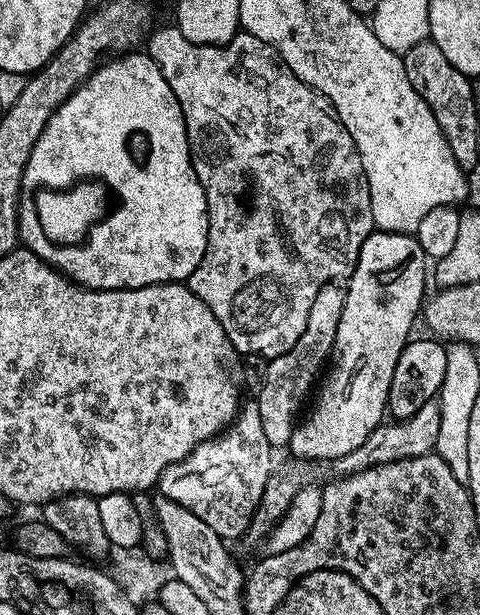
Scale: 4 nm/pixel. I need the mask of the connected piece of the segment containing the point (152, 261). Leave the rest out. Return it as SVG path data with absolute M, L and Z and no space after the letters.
M125 53L119 57L113 57L109 59L107 63L100 64L100 66L97 67L96 72L92 74L86 82L81 83L79 89L77 89L75 93L73 93L72 96L69 97L68 100L66 100L64 104L53 113L53 115L50 117L50 121L46 121L46 129L42 129L42 137L38 137L38 141L36 143L81 143L81 141L83 141L83 143L128 143L128 155L132 155L132 159L136 159L138 162L136 167L134 167L134 169L136 169L136 173L132 171L132 175L136 175L136 177L138 177L138 169L142 169L142 173L140 173L140 175L142 175L142 183L144 183L142 187L144 187L144 189L142 189L142 191L136 191L136 189L134 189L134 213L128 213L128 215L132 215L132 217L130 217L130 221L126 221L126 225L130 225L130 227L134 227L134 225L142 225L142 233L136 233L136 231L132 231L132 229L126 229L126 235L122 235L122 237L120 237L120 241L118 241L118 235L114 235L114 251L92 251L92 269L67 269L67 267L80 267L78 263L72 263L72 261L74 261L74 259L80 259L80 257L82 257L82 259L84 259L84 257L88 259L88 255L84 255L84 253L74 253L74 251L64 251L63 249L58 249L57 246L54 245L54 241L46 241L46 236L42 234L42 229L38 229L34 225L27 225L28 227L24 225L19 228L19 242L23 244L27 250L34 252L34 254L36 254L37 257L39 257L42 261L46 261L49 265L51 265L51 267L55 267L58 271L63 271L64 274L72 280L72 282L79 283L82 287L88 287L91 291L117 291L118 289L134 289L135 287L145 287L146 285L154 285L155 283L175 283L177 281L187 281L187 279L190 277L190 273L194 273L194 269L198 269L198 265L206 253L206 245L208 244L208 206L206 205L206 197L204 196L204 187L198 181L196 170L192 168L192 155L190 152L188 152L188 126L184 123L184 114L178 105L178 97L174 97L174 89L170 89L170 85L166 81L166 77L162 77L162 69L158 69L158 65L153 61L152 58L150 58L149 55L146 53Z

